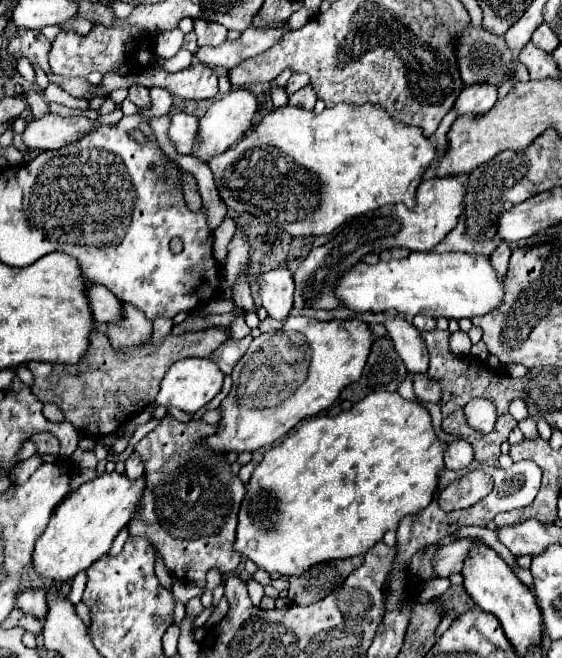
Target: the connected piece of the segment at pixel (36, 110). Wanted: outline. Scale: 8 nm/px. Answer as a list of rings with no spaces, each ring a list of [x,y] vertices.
[[[27,91],[25,93],[25,101],[27,101],[31,113],[35,115],[35,119],[41,119],[41,115],[45,115],[49,111],[49,105],[45,103],[43,95],[39,95],[37,91]]]

